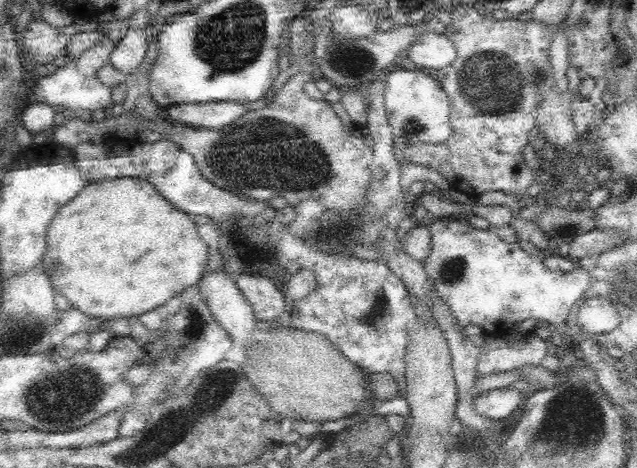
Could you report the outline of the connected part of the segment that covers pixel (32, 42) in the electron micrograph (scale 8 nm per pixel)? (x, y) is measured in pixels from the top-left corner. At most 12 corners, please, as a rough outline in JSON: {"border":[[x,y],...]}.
{"border":[[33,18],[20,35],[35,66],[64,54],[76,25],[54,27]]}

